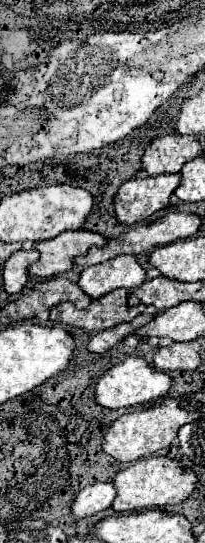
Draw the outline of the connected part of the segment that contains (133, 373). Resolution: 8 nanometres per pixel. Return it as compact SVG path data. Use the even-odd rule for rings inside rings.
M127 357L123 363L113 365L105 371L95 385L95 403L105 409L119 409L119 407L133 407L141 403L149 403L151 399L167 395L171 389L171 377L163 371L151 367L143 357Z

